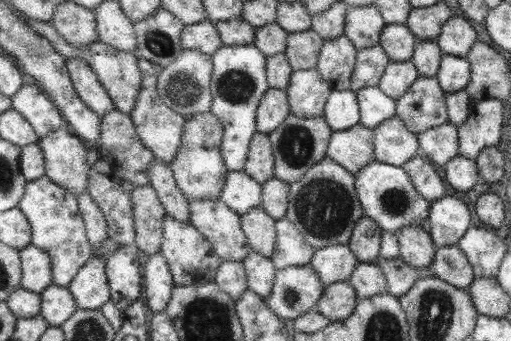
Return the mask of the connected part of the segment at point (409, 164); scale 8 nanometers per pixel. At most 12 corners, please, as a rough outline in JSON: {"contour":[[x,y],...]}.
{"contour":[[420,154],[400,167],[428,203],[445,194],[433,164]]}

